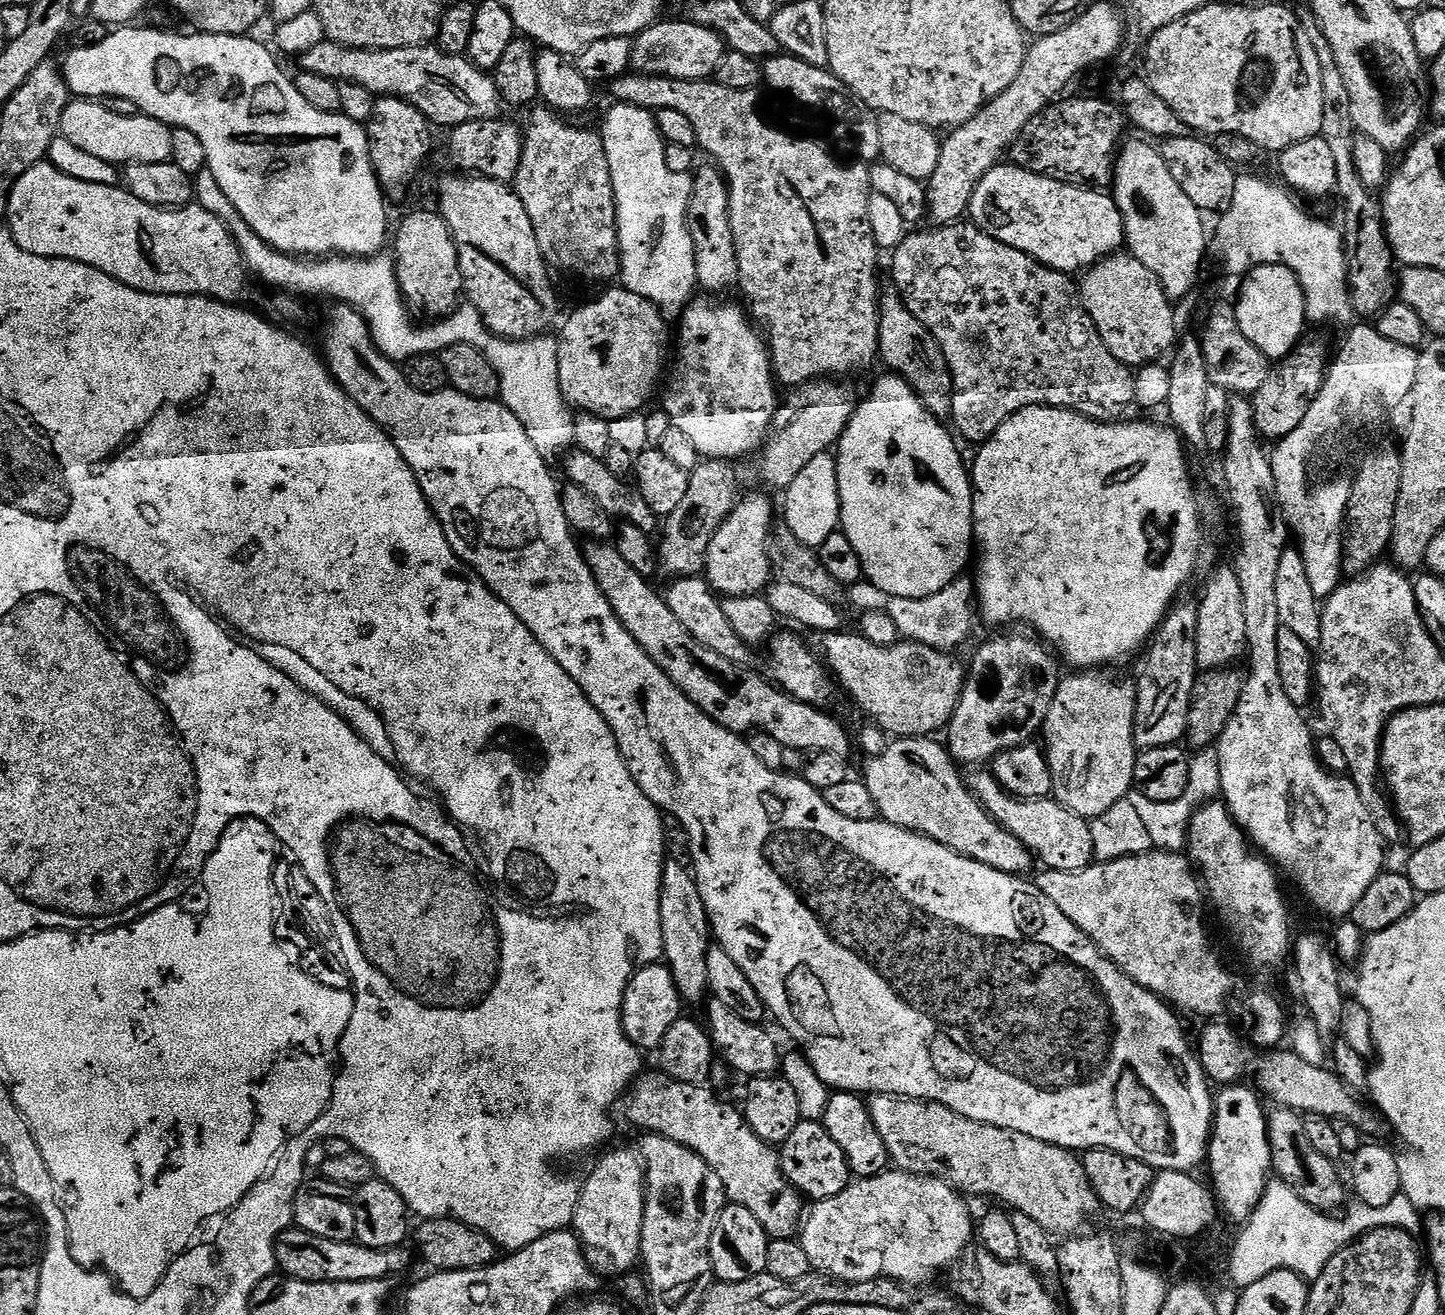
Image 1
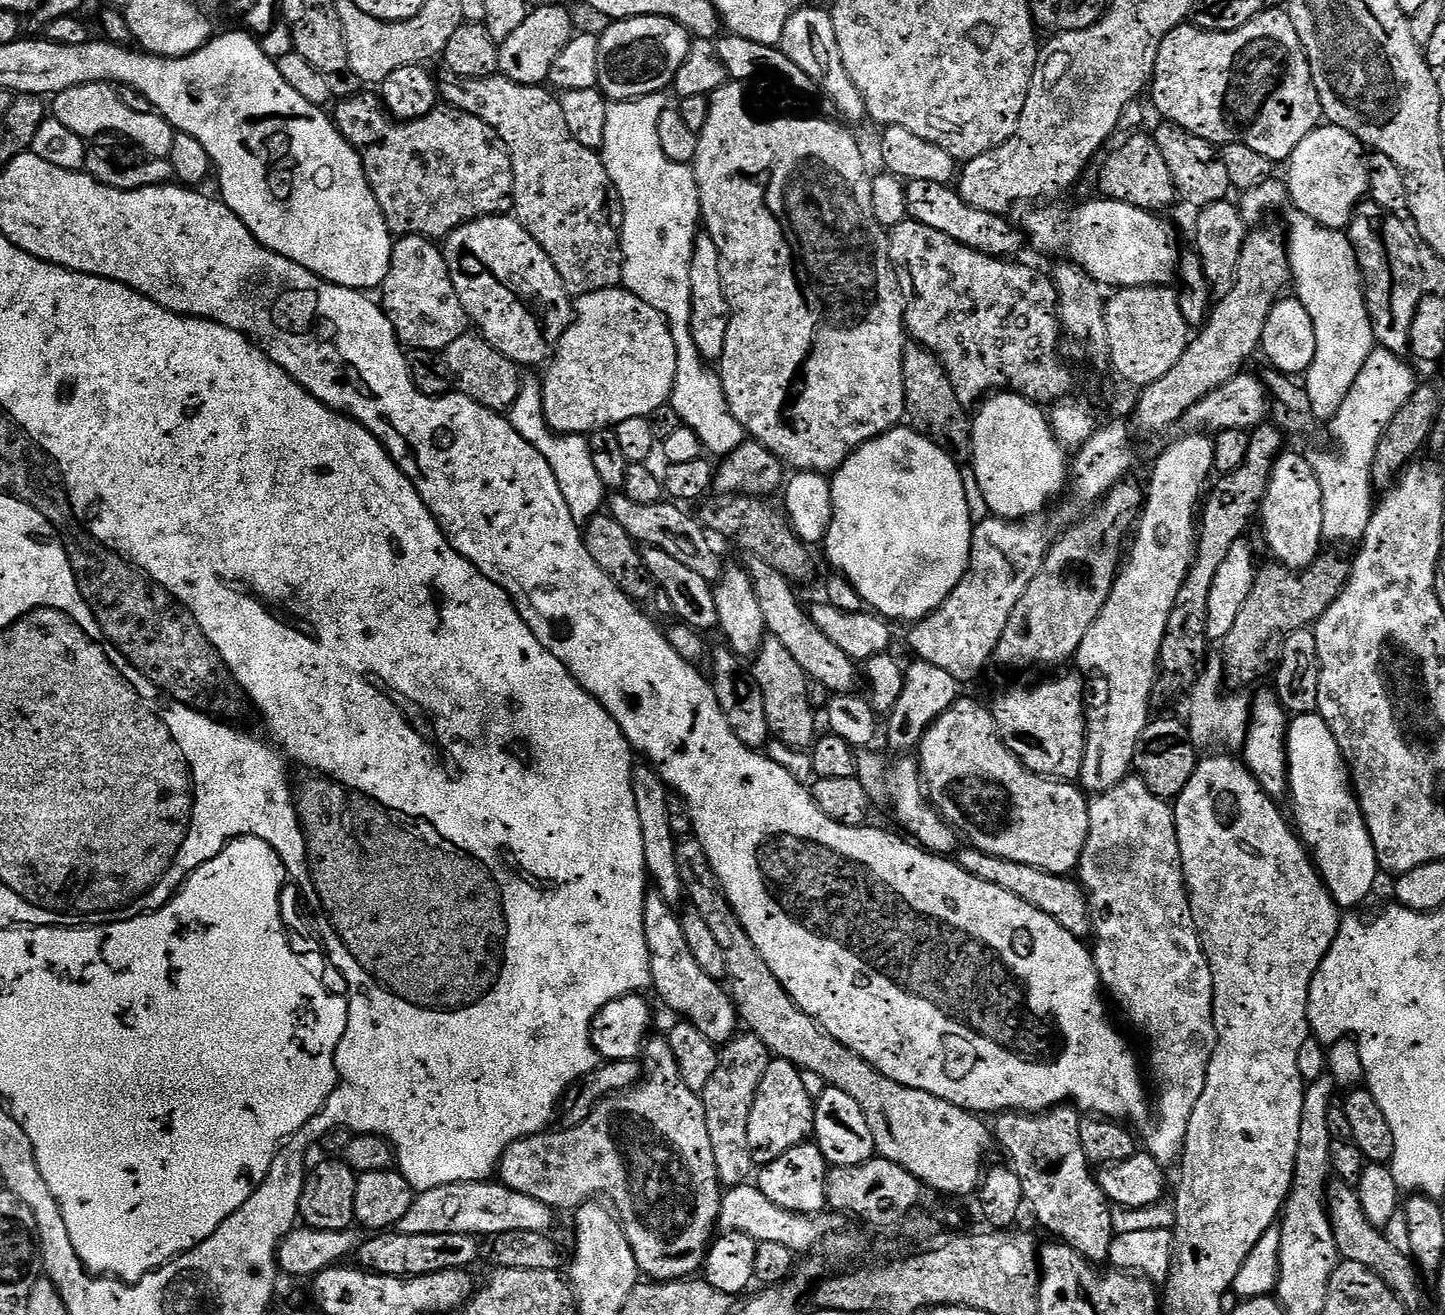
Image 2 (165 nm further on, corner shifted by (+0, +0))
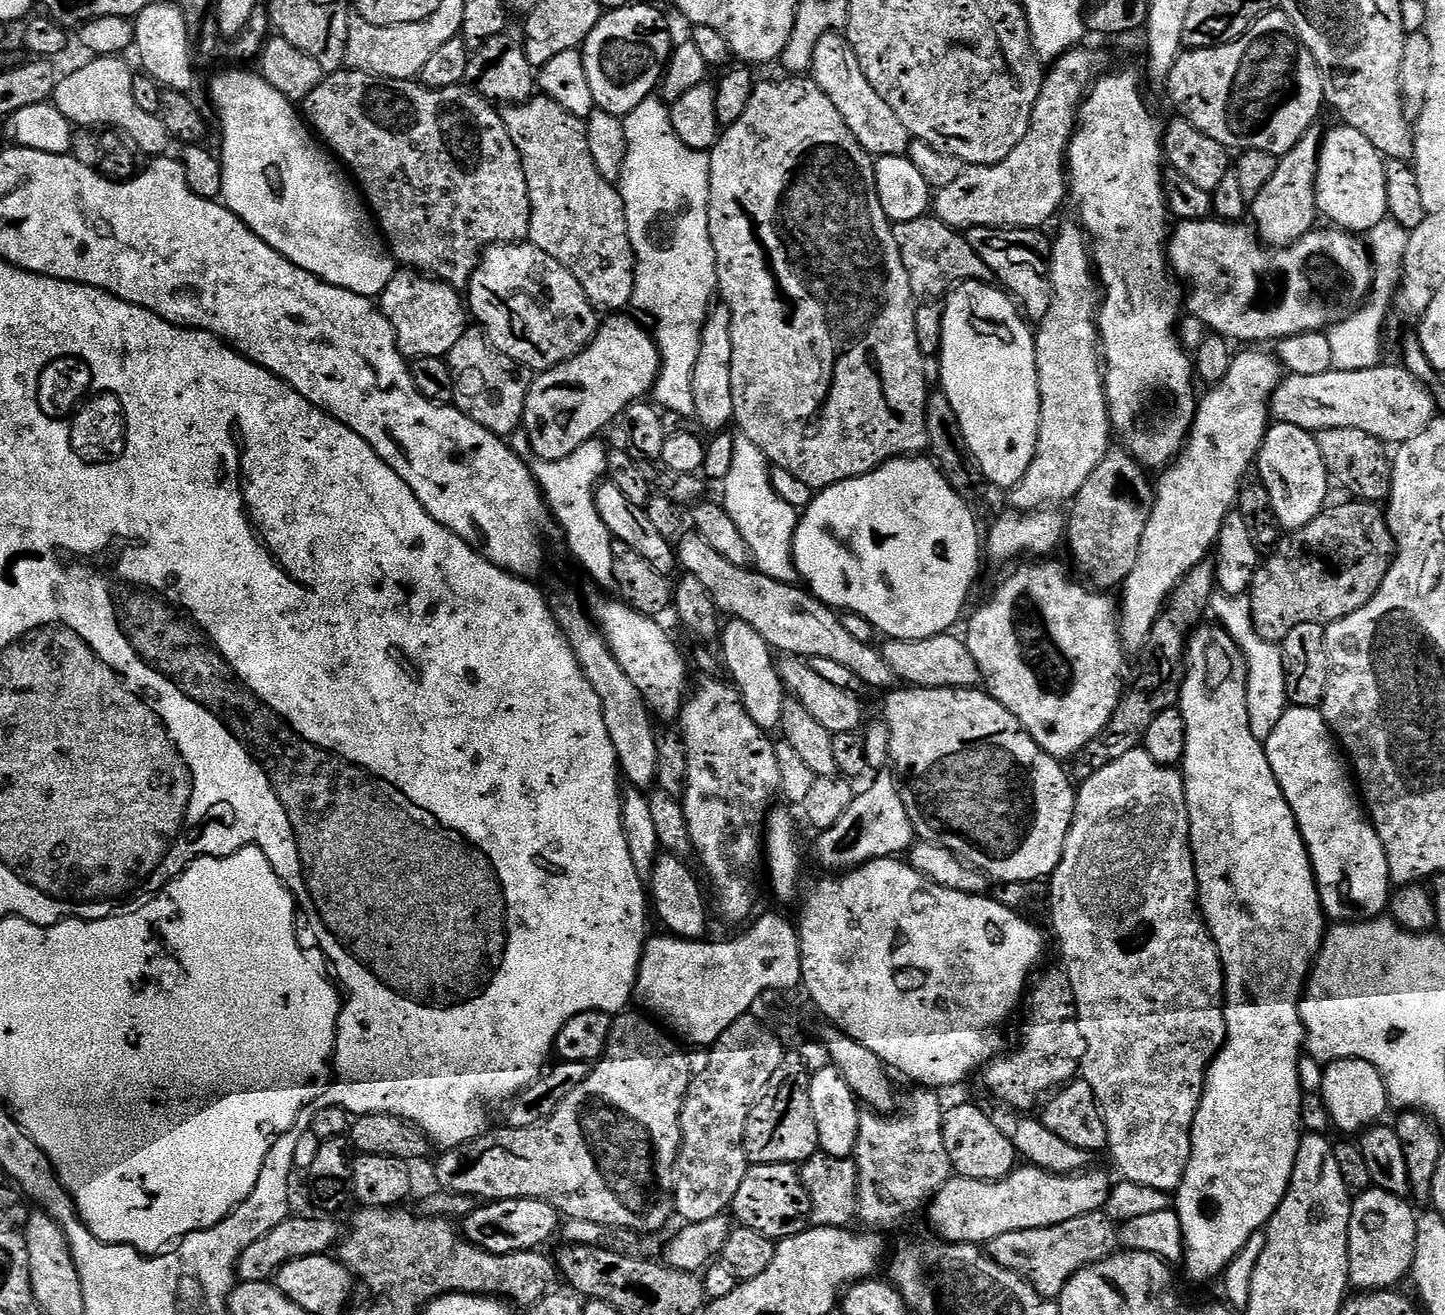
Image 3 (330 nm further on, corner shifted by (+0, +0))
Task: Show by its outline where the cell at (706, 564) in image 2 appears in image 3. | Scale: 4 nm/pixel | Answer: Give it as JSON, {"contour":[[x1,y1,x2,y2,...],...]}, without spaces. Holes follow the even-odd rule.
{"contour":[[695,530,685,531,675,541,674,551,679,567,684,568,683,571,687,575,698,578,698,583,706,590,706,594,710,594,717,612,733,620,741,620,746,626,750,626,750,630,758,633,777,653,784,656,807,658,812,662,829,660,830,663,837,664,840,668,845,668,850,675,857,676,868,688,884,688,883,690,888,690,897,683,896,675,886,666,883,653,877,649,875,652,875,647,872,644,857,642,842,626,840,616,829,608,827,604,817,600,803,587,800,587,801,589,796,588,795,583,783,584,774,578,763,576,763,574,753,570,751,567,739,568,734,566,734,562,726,562,726,558,722,558,722,554,716,553]]}

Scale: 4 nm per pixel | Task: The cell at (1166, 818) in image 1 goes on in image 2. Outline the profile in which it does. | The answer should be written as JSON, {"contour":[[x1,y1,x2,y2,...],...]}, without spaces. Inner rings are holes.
{"contour":[[1220,654,1209,655,1203,668,1196,676,1194,686,1188,691,1188,718,1186,725,1195,745,1204,750,1212,750,1215,744,1236,744,1242,746,1246,742,1248,723,1252,720,1252,700,1244,694,1224,696,1226,681,1224,679,1224,658]]}

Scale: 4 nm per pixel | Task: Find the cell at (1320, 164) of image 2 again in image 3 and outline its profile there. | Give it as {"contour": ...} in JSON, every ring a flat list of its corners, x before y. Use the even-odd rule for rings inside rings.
{"contour":[[1339,126,1332,133,1325,135,1320,149,1320,161,1316,171,1316,211,1324,216,1329,225,1349,234,1367,234,1372,227,1377,227,1388,216,1386,202,1386,163,1385,157,1363,134,1347,126]]}

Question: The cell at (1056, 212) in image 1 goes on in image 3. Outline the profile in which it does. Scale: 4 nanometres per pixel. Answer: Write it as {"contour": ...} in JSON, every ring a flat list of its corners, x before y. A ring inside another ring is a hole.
{"contour":[[1219,218,1182,220,1170,232,1168,262,1171,271,1175,275,1177,272,1188,283,1188,308,1192,311,1194,319,1201,320,1208,327,1207,331,1209,333,1222,336,1229,342,1235,342,1235,340,1273,340,1273,342,1279,342,1298,334,1324,332,1344,320,1353,311,1354,306,1359,305,1372,291,1374,285,1374,261,1369,255,1369,249,1363,243,1360,245,1356,241,1359,239,1355,235,1343,230,1337,230,1332,226,1324,226,1324,229,1321,227,1319,230,1306,233,1301,240,1295,240,1288,248,1274,249,1265,246,1251,227,1243,228,1244,226,1240,222,1229,222]]}

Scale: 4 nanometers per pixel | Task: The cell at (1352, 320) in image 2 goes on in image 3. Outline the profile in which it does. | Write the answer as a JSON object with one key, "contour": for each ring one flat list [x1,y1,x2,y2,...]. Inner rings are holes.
{"contour":[[1385,217,1377,227,1366,234,1369,255,1376,263,1376,279,1368,296,1368,303,1353,311,1348,317,1332,326,1327,333,1330,342,1332,365,1337,371,1374,368,1379,365,1382,348,1382,328,1386,316,1391,313,1395,293,1402,285,1404,260,1408,249,1409,229,1404,228,1392,217]]}

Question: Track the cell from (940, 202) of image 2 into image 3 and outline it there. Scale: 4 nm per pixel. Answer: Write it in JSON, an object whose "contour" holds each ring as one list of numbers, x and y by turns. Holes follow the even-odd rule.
{"contour":[[970,228,966,232,970,250,982,258,989,273,1000,279,1001,286,1005,288,1001,289,1014,297,1023,315,1032,322,1046,318,1046,310,1050,310,1052,301,1048,252,1045,241,1043,244,1036,236,1039,235,1031,228]]}

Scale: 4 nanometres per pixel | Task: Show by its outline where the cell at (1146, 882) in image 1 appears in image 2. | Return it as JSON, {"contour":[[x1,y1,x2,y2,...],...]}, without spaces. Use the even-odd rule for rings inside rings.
{"contour":[[971,846,959,849,958,862,970,874,974,874,974,878,982,878,982,882,1002,886,1002,890,1010,890,1010,894,1022,898,1022,902,1030,902,1030,906,1042,910,1042,914,1050,914,1050,918,1054,918,1054,922,1058,922,1058,926,1070,930,1070,934,1081,938,1089,935,1088,898,1084,894,1083,887,1075,879,1068,876,1055,876,1046,870,1038,870,1034,866,1022,866,1022,862,994,858]]}

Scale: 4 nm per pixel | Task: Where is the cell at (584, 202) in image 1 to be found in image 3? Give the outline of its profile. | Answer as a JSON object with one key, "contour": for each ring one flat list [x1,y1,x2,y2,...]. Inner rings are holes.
{"contour":[[543,94,533,95,524,104,513,104,502,112,505,127,520,155,522,170,525,174,530,214,528,240,538,246,554,262,561,264,574,278,586,294,593,308,608,314,620,314,624,307,632,304,634,282,636,281,636,255,630,242,628,223,624,213,624,203,619,187,604,179,595,169,594,160,587,146,585,121,579,116,572,116,558,102]]}

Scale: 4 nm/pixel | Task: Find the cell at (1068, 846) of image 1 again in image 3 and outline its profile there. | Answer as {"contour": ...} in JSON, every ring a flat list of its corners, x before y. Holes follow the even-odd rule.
{"contour":[[904,686,901,689,901,692,892,690,885,695,889,696,884,700,882,723,888,729,890,768,899,783,902,804,906,808,906,814,909,815,915,835,920,840,950,850,959,860,984,873,989,881,1001,884,1047,881,1062,858,1062,850,1066,846,1066,834,1076,813,1077,789,1074,784,1072,788,1071,782,1068,781,1068,776,1064,773,1065,765,1043,752,1032,741,1030,734,1024,731,1024,727,1016,721,1014,714,1010,714,1010,710,1006,710,1006,706,1002,706,994,697,989,696,987,691,976,688,917,688,915,686]]}

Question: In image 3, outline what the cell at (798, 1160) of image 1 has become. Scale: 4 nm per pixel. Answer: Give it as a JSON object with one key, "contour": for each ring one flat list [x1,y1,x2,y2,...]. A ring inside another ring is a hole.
{"contour":[[753,1164,747,1170,742,1186,733,1198,730,1207,731,1215,736,1215,735,1223,742,1228,758,1230,766,1238,773,1242,779,1242,786,1238,794,1238,794,1234,802,1234,812,1224,812,1207,810,1196,806,1194,806,1188,800,1177,799,1167,795,1164]]}

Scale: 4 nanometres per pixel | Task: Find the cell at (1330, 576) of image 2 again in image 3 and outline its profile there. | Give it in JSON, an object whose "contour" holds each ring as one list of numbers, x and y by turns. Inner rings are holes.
{"contour":[[1348,502,1340,504,1337,508,1325,507,1323,512,1314,518,1305,528,1285,535,1279,541,1278,548,1257,568,1250,585,1250,599,1252,602,1252,625,1261,640,1282,642,1294,626,1302,626,1302,622,1330,625,1335,620,1346,618,1370,598,1381,585,1382,578,1387,574,1389,565,1392,564,1394,545,1392,535,1388,529,1385,513,1380,512,1372,502]]}

